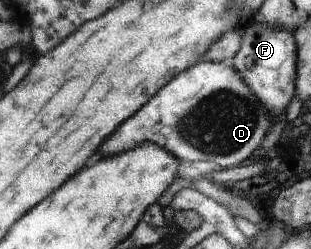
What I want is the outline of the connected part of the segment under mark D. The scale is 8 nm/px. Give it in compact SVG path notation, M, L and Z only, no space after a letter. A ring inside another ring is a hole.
M200 60L172 79L102 143L98 157L129 151L147 140L174 151L182 162L203 160L220 167L236 168L259 153L273 117L241 74L226 64Z

